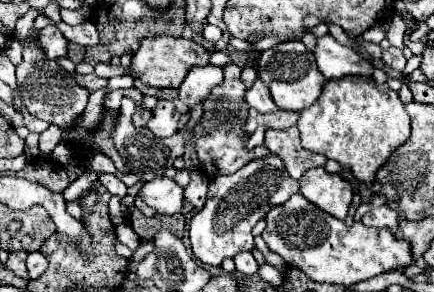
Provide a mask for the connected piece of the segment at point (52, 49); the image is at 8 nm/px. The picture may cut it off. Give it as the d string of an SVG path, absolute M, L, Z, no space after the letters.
M48 25L48 27L40 29L32 39L46 53L48 59L58 59L58 57L66 55L68 41L62 37L62 33L54 25Z

